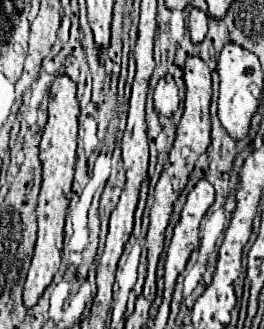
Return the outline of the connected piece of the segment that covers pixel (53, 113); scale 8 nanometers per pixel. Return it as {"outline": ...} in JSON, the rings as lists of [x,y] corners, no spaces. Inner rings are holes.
{"outline":[[[59,74],[53,80],[51,94],[49,94],[49,120],[43,132],[43,140],[39,144],[39,158],[43,164],[43,184],[39,194],[37,206],[37,244],[33,252],[33,262],[27,272],[25,290],[23,290],[23,304],[35,306],[43,290],[51,284],[55,272],[61,264],[61,246],[63,246],[63,220],[71,200],[71,182],[75,172],[75,150],[77,150],[77,118],[79,118],[79,100],[77,100],[77,86],[67,78],[67,74]]]}

